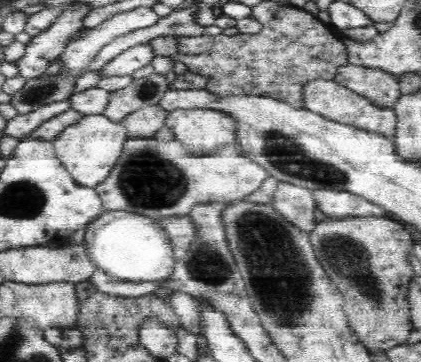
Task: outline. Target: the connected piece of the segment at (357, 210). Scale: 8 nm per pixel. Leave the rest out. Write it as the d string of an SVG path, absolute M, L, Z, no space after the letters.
M325 189L314 190L312 193L316 207L328 220L389 216L383 206L347 191Z

